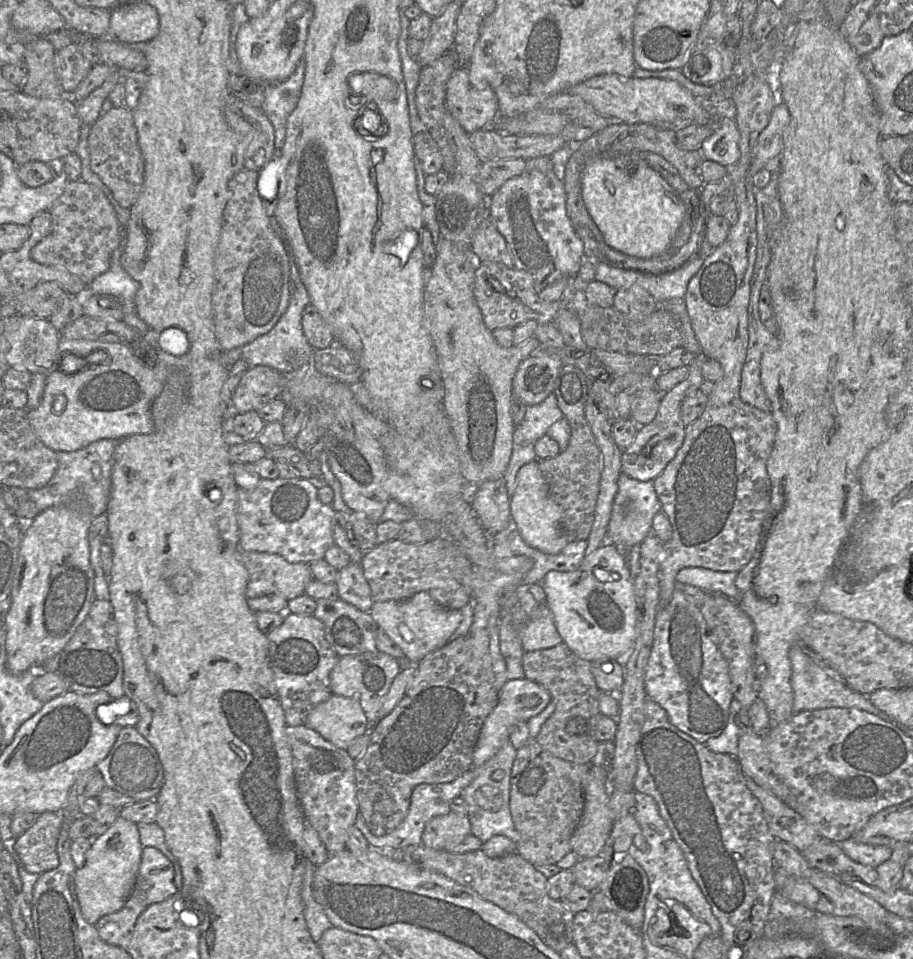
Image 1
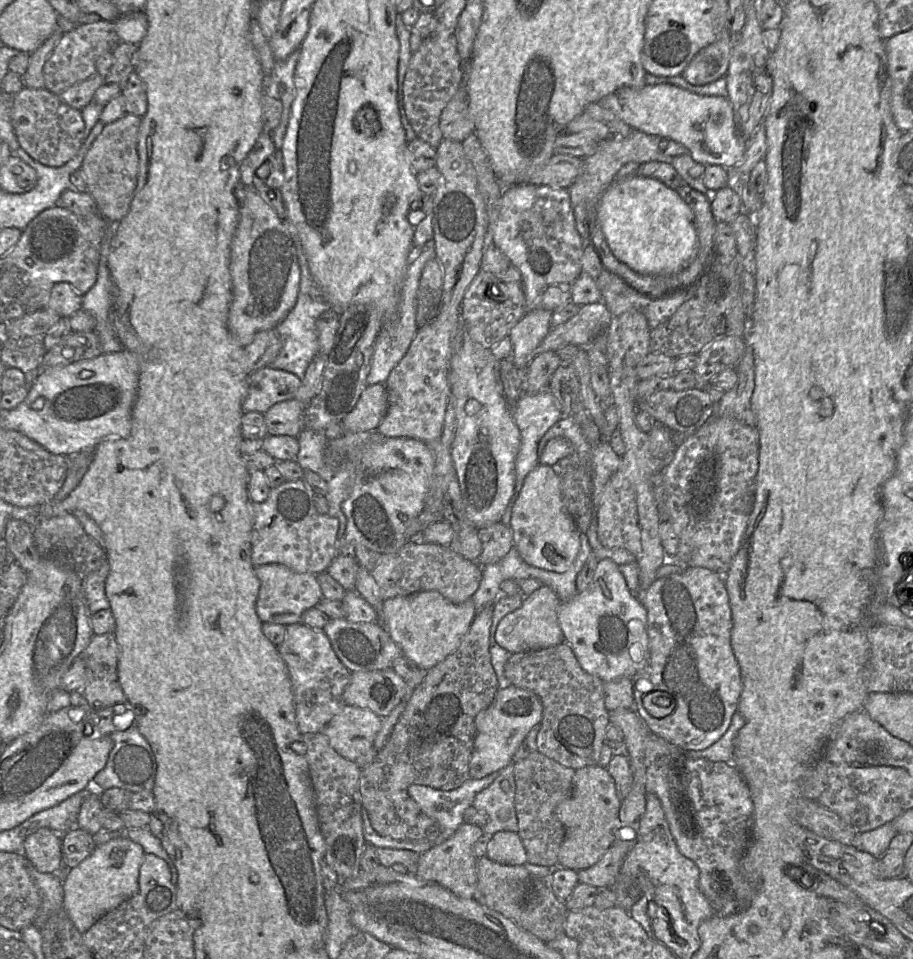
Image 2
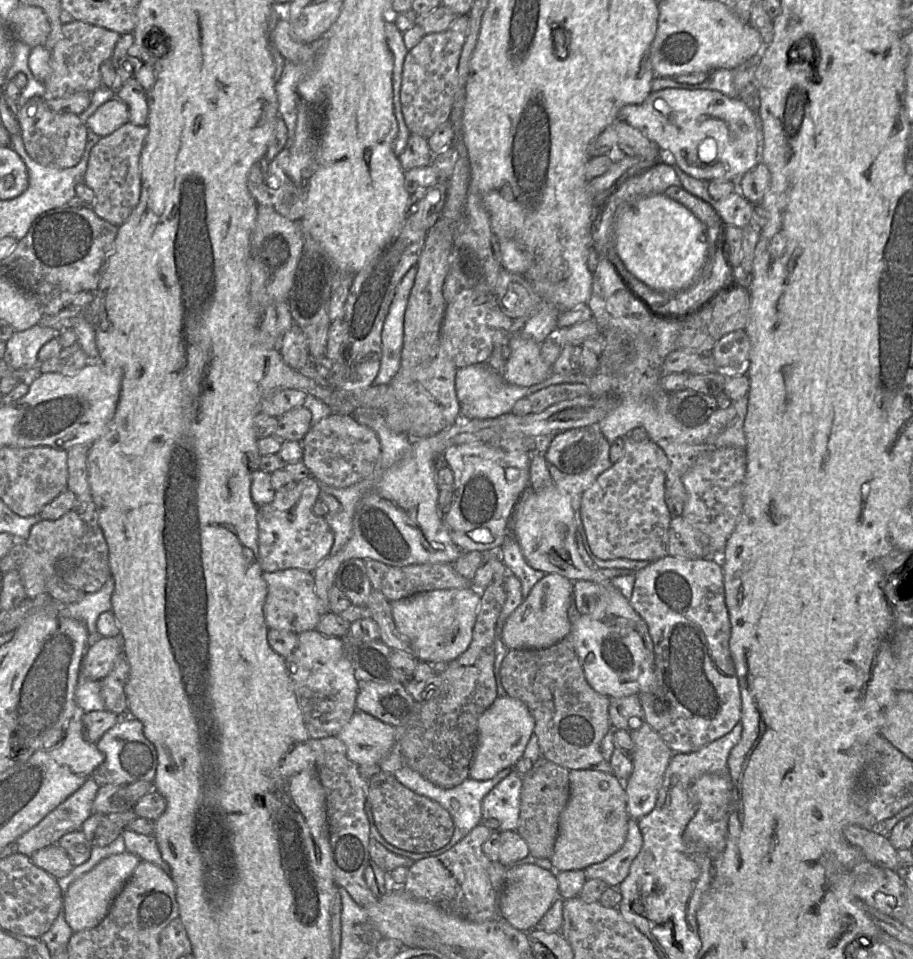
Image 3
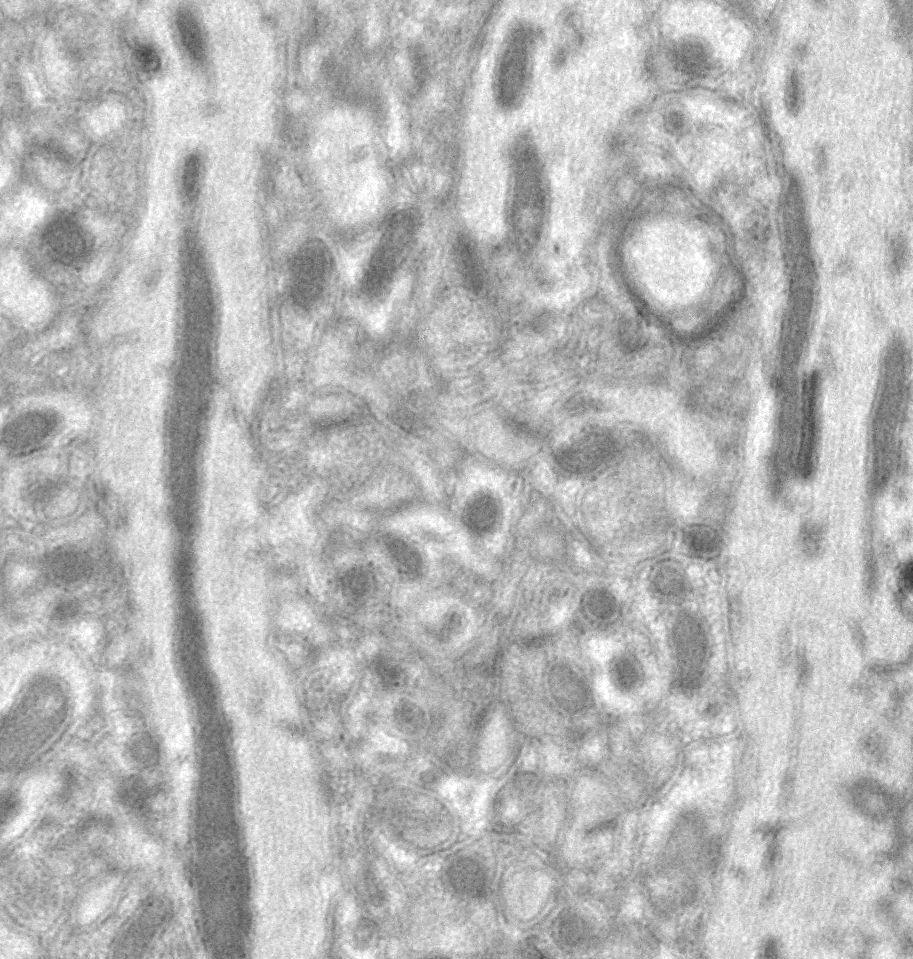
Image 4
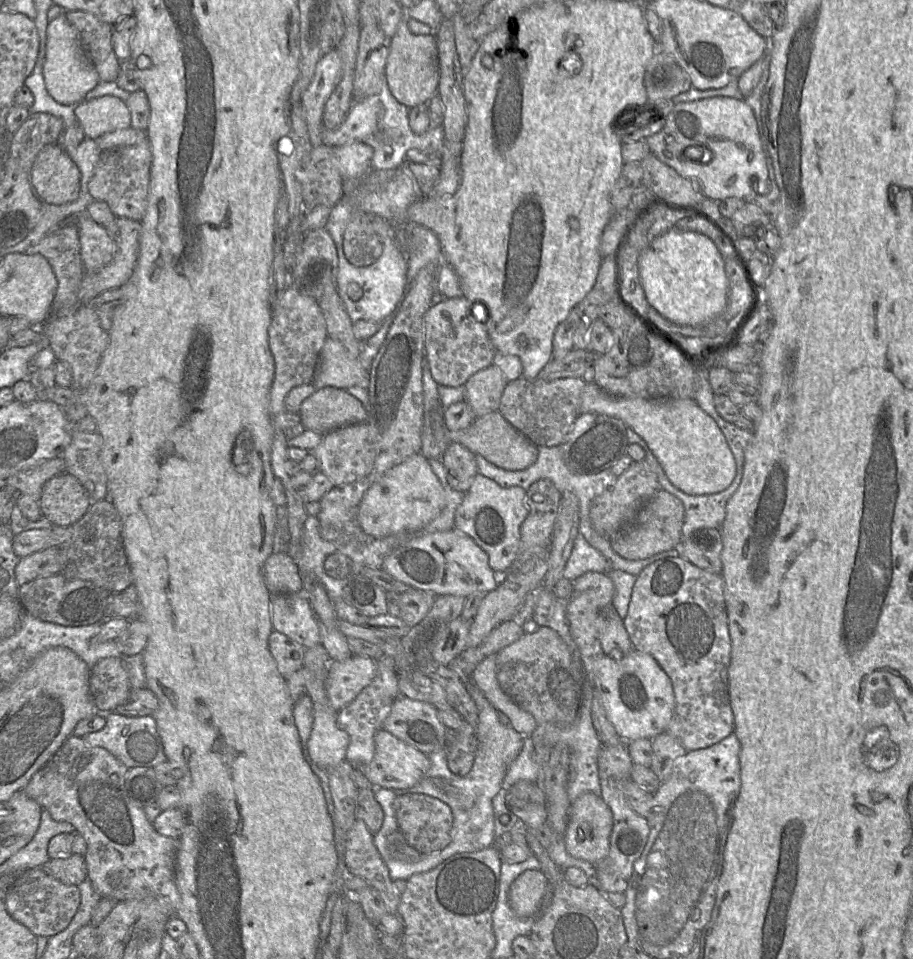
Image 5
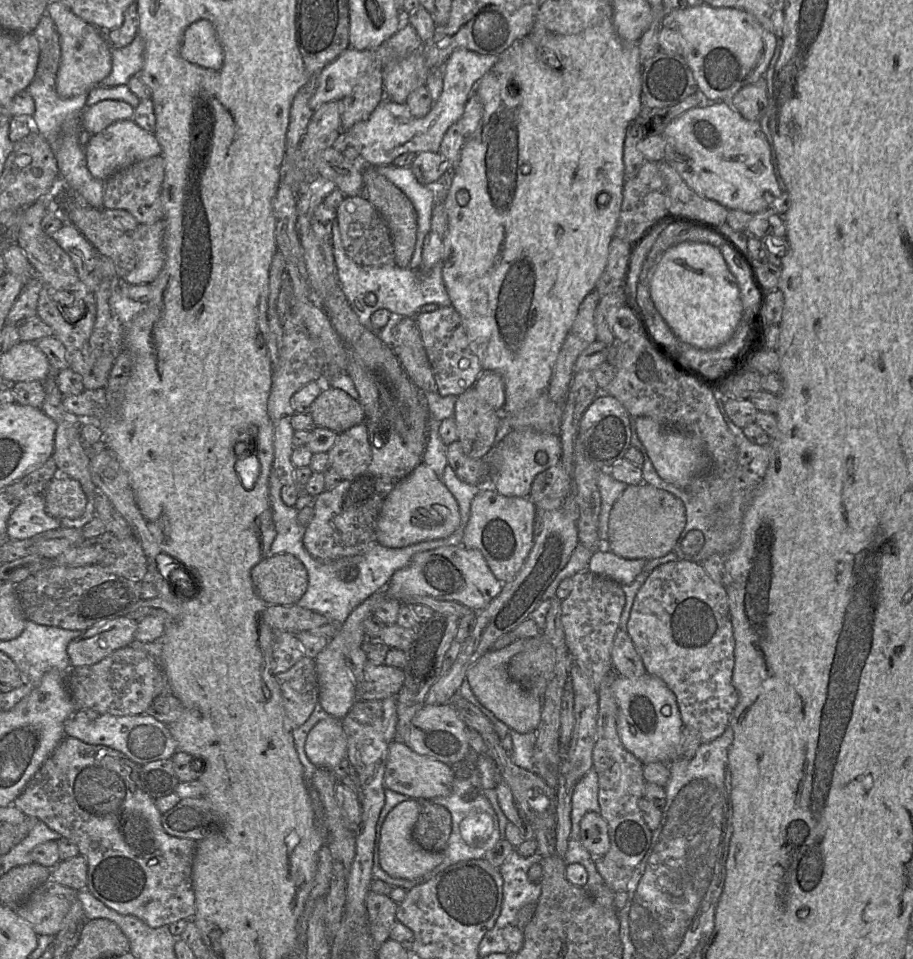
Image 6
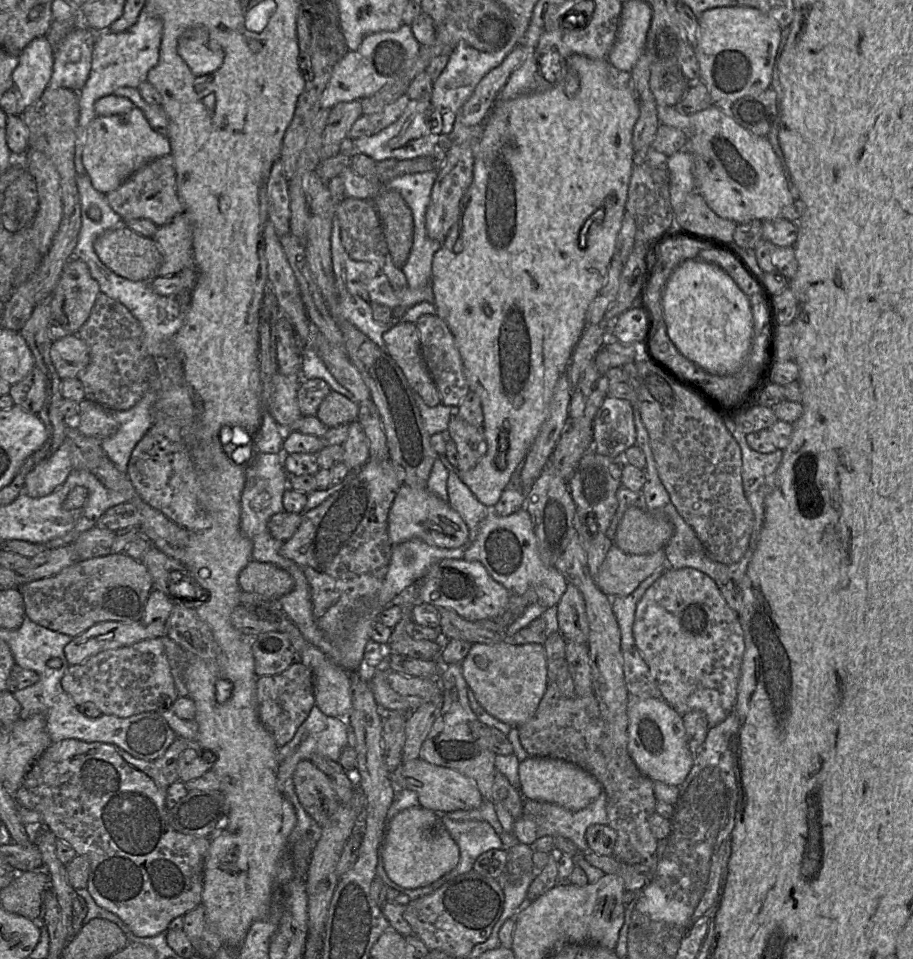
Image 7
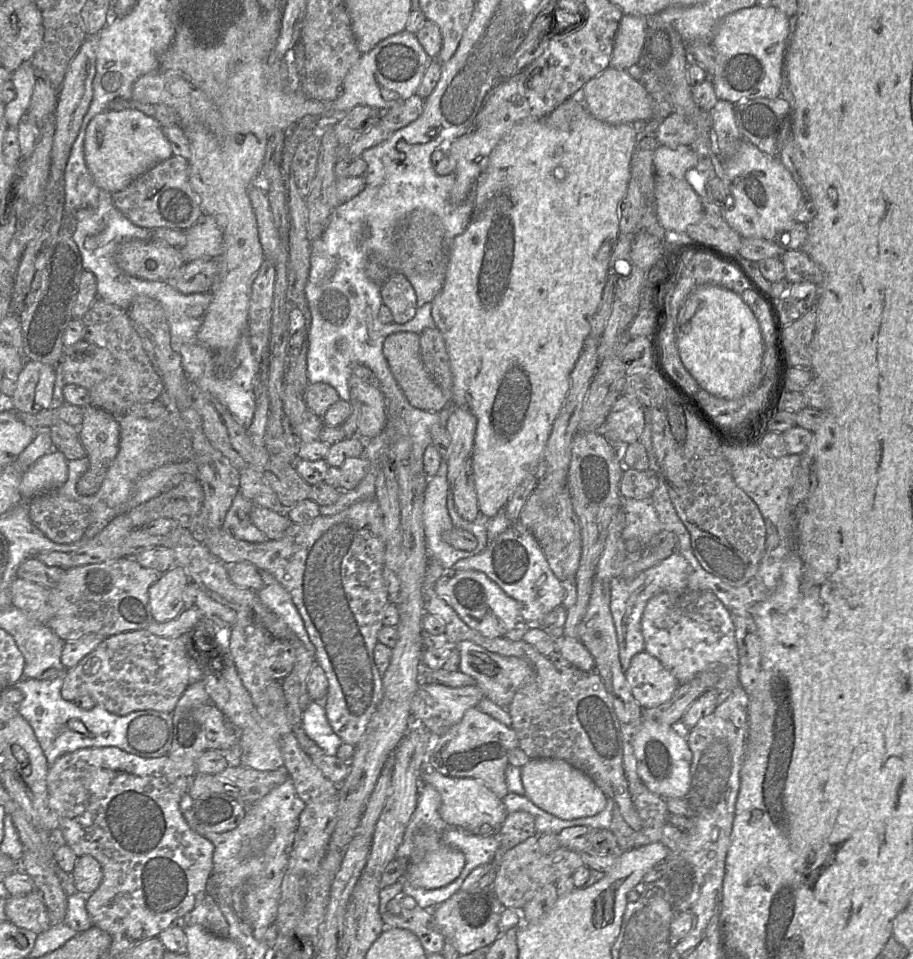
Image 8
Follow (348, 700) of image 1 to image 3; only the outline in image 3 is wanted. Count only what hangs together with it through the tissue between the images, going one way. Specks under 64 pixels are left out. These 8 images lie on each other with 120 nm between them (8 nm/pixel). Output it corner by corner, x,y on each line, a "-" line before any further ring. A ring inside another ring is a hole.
356,710
336,735
346,746
347,757
356,765
379,764
395,744
396,729
370,714

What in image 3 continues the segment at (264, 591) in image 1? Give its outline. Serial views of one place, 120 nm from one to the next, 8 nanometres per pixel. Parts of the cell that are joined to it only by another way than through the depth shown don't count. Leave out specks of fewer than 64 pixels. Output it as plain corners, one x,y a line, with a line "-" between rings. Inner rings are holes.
295,568
265,571
263,578
268,588
263,612
269,629
285,630
295,634
316,629
320,618
320,600
315,593
312,572

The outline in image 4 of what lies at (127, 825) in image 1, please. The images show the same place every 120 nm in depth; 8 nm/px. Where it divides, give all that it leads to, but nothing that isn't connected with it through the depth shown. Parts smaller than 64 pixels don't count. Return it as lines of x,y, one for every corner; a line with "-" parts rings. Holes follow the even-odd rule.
110,869
83,886
76,905
76,931
91,927
111,907
124,885
126,875
121,870

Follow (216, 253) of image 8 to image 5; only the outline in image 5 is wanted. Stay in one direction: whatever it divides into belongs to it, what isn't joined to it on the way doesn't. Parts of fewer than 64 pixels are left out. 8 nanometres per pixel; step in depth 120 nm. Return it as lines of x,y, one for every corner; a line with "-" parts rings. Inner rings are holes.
118,216
105,226
115,243
115,255
98,271
85,271
78,291
80,304
92,304
99,294
119,288
131,278
138,259
141,228
140,221

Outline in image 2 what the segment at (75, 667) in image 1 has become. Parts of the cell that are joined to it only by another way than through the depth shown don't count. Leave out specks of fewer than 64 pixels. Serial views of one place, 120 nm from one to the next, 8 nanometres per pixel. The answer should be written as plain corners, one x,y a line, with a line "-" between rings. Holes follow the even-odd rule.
94,634
79,656
86,666
86,685
82,693
93,708
126,702
118,679
119,647
115,634

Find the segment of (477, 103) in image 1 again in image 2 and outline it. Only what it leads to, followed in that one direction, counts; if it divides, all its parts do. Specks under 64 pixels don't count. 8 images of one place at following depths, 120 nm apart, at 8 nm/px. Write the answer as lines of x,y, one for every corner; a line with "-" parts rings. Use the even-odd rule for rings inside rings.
463,83
443,109
440,129
443,138
458,142
474,133
474,123
468,116
468,93

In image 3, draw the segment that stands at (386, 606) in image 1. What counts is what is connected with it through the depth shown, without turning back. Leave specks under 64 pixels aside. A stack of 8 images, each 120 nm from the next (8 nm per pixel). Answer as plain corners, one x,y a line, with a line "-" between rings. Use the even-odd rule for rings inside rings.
465,588
422,592
390,604
396,628
409,642
413,656
419,661
435,665
447,664
468,649
480,602
478,590

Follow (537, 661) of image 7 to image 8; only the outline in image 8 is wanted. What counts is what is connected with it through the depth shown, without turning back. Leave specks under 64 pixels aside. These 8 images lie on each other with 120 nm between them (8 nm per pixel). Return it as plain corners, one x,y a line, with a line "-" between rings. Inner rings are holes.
468,640
457,643
455,648
460,652
460,671
471,676
484,696
500,707
507,709
517,690
532,675
532,668
524,659
490,652

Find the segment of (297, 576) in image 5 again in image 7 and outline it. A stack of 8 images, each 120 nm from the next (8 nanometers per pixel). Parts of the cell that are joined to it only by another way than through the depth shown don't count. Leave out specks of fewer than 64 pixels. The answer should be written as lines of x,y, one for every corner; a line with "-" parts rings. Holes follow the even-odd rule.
254,560
241,570
238,583
241,590
256,593
276,603
295,586
294,578
286,570
272,563

